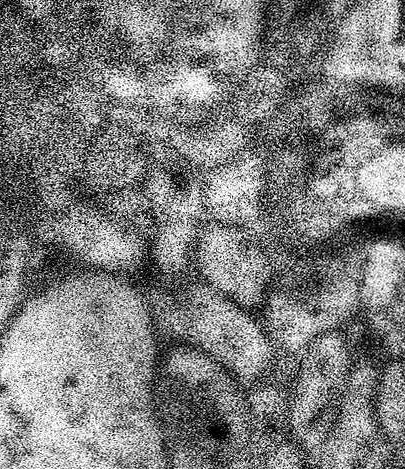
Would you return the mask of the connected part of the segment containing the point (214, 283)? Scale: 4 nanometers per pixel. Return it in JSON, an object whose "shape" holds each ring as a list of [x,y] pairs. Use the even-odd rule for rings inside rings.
{"shape":[[[227,227],[205,228],[194,245],[194,261],[200,268],[200,277],[213,293],[221,293],[228,301],[233,301],[241,309],[256,311],[270,296],[273,266],[265,256],[245,249],[237,230]]]}

